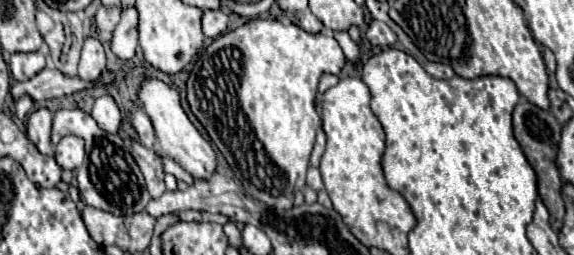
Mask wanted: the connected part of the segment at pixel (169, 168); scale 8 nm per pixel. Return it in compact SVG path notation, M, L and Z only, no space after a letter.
M166 157L162 158L164 173L174 175L177 180L182 180L189 186L191 186L194 183L193 177L190 174L188 174L178 163L176 163L172 159L166 159Z

